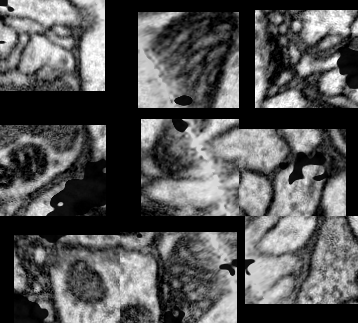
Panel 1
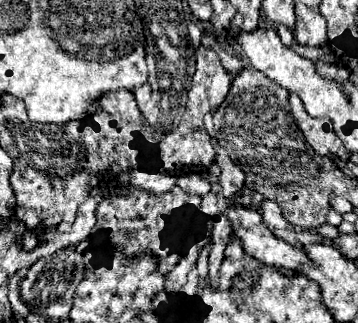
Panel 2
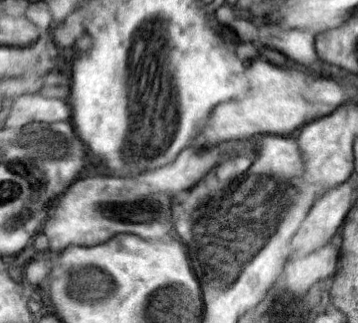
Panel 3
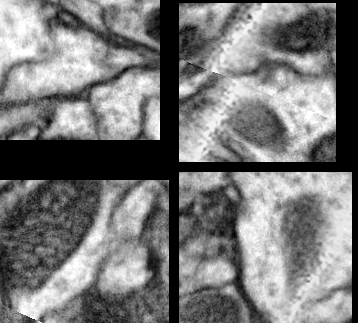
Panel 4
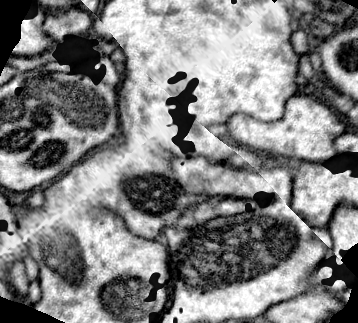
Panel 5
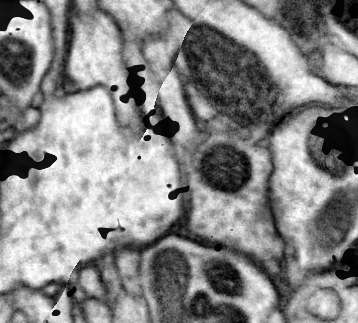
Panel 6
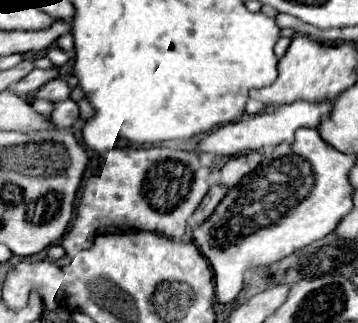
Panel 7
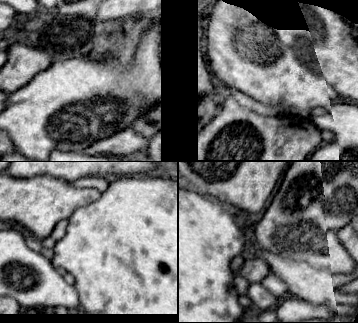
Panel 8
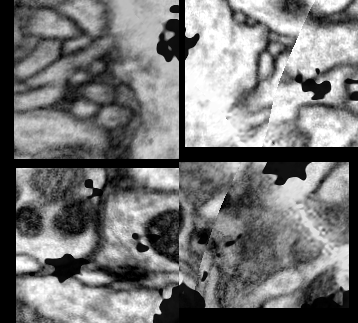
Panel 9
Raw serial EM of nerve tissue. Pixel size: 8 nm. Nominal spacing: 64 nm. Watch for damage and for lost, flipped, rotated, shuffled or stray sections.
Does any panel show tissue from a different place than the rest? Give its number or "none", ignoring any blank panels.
2

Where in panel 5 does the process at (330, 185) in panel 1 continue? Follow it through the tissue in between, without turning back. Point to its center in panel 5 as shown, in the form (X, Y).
(351, 229)

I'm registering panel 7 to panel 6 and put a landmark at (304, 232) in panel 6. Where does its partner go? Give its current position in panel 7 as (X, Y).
(97, 260)

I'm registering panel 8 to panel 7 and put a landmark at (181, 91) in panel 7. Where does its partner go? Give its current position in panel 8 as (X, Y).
(170, 222)

